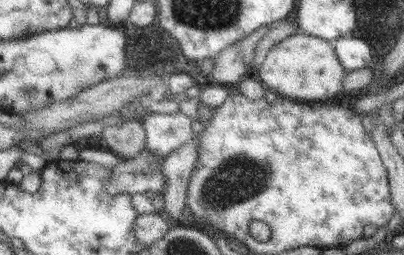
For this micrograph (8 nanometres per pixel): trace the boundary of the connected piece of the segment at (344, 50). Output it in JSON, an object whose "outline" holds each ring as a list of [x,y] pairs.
{"outline":[[[343,36],[332,42],[340,63],[345,70],[353,71],[368,66],[371,62],[371,46],[361,38]]]}

